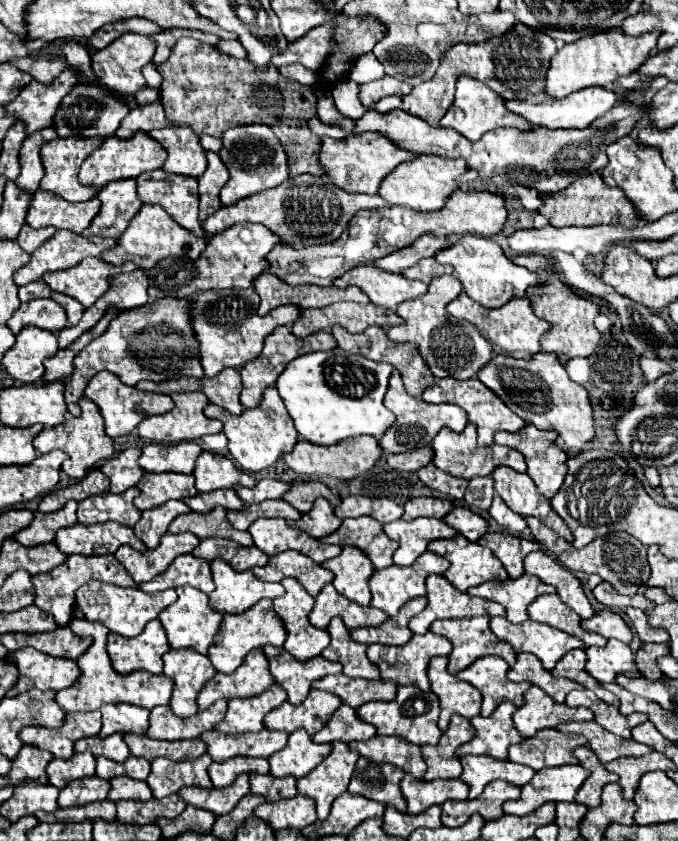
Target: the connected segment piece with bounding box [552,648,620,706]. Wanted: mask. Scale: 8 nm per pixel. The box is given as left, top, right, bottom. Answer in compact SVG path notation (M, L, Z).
M582 648L570 650L570 652L556 664L556 668L552 670L552 676L562 676L562 678L568 678L568 680L574 680L574 682L582 684L584 688L592 690L600 700L604 700L604 702L608 702L608 704L612 704L612 706L618 706L620 700L618 700L612 692L604 690L604 688L600 686L600 682L592 680L592 676L588 676L588 672L584 670L584 664L586 664L586 652L584 652Z

